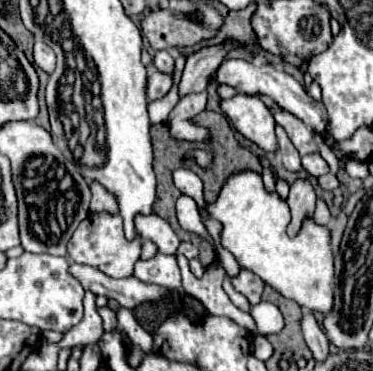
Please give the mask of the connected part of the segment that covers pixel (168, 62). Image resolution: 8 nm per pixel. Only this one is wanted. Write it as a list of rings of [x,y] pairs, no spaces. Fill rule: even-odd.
[[[157,51],[155,59],[153,59],[153,65],[159,71],[165,71],[165,73],[171,73],[175,69],[175,61],[173,61],[173,57],[167,51]]]

